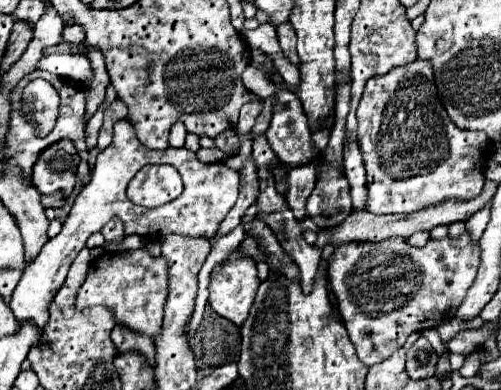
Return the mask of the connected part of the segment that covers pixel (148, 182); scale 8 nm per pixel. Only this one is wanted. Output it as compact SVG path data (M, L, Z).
M147 166L137 172L137 176L128 184L126 195L135 204L155 208L183 192L183 182L175 168Z

